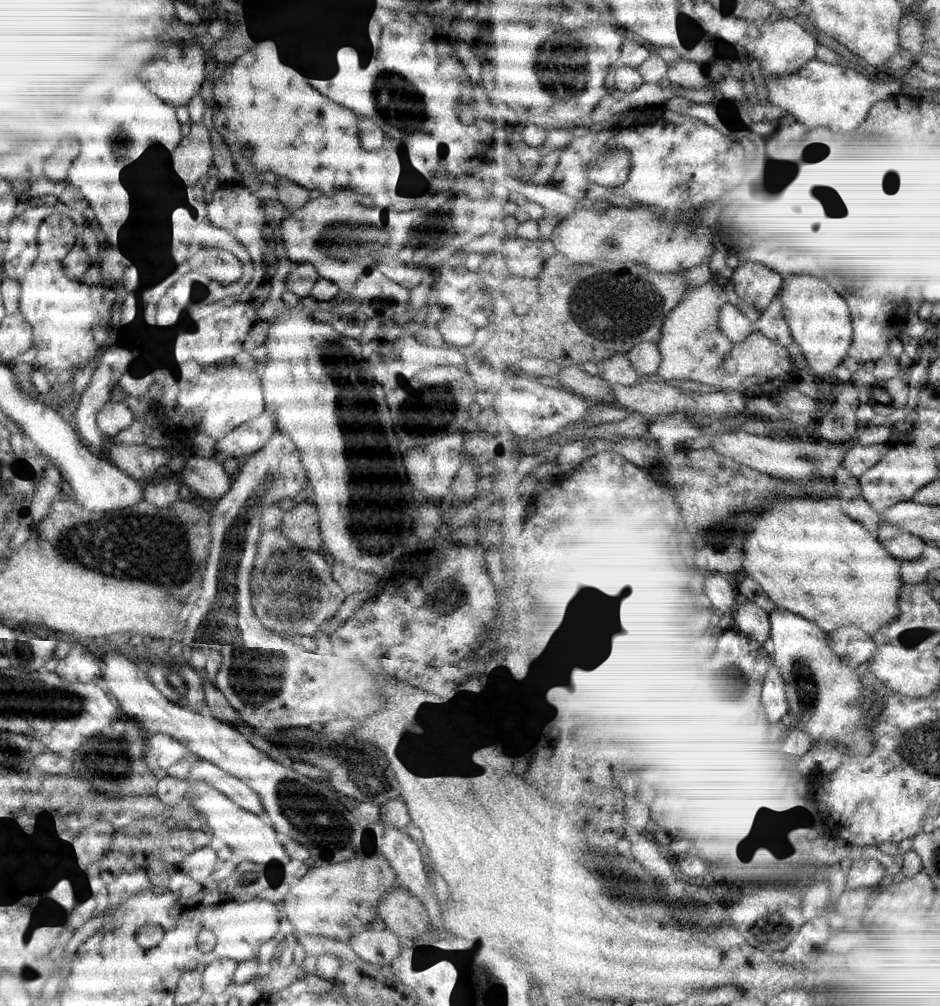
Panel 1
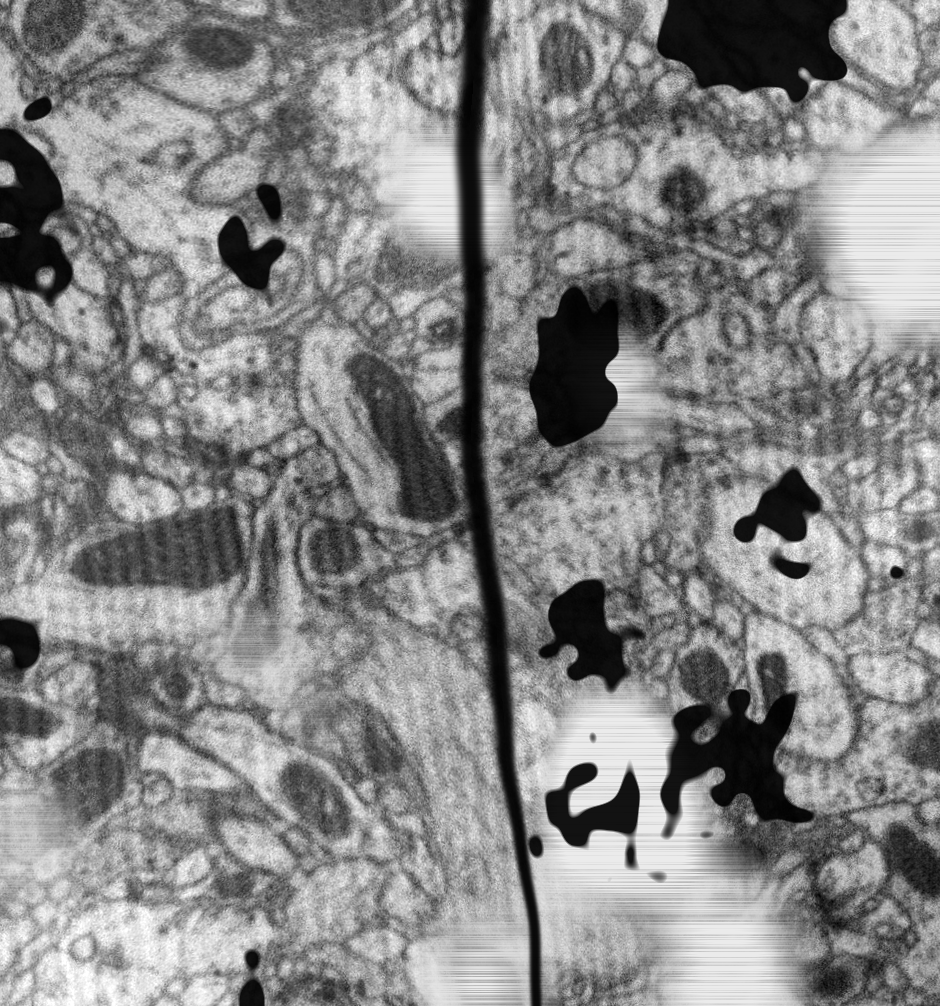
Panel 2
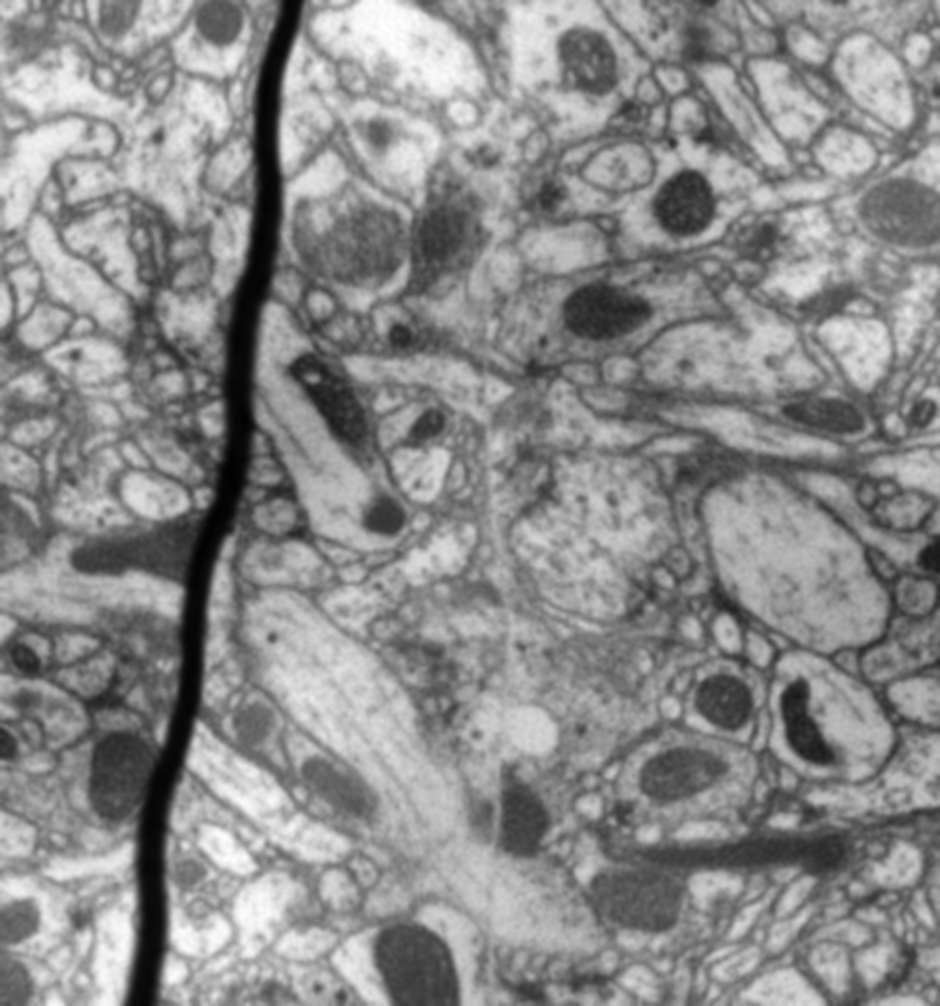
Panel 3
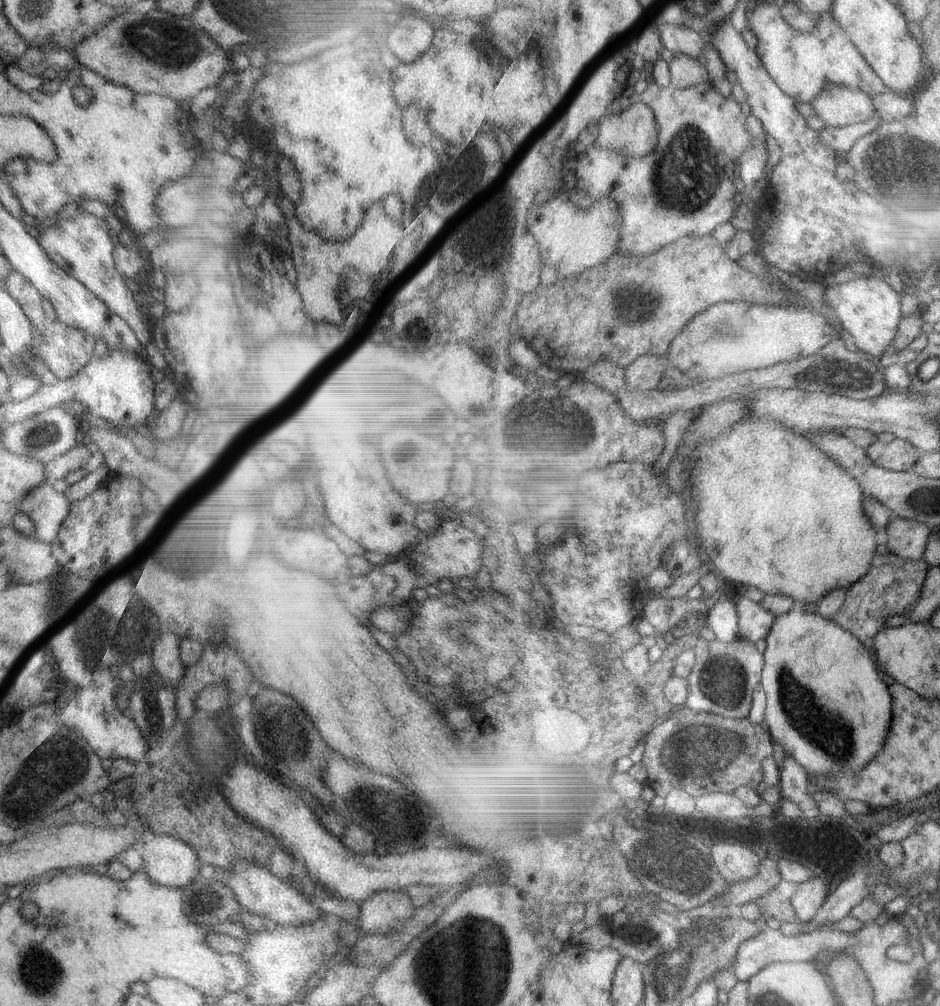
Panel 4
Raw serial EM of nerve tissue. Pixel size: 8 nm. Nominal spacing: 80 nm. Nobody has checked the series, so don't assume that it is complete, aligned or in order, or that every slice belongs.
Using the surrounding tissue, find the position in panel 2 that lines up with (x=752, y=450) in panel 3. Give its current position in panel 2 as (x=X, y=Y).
(x=739, y=443)

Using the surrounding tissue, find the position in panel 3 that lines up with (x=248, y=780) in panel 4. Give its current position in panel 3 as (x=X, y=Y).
(x=224, y=763)

